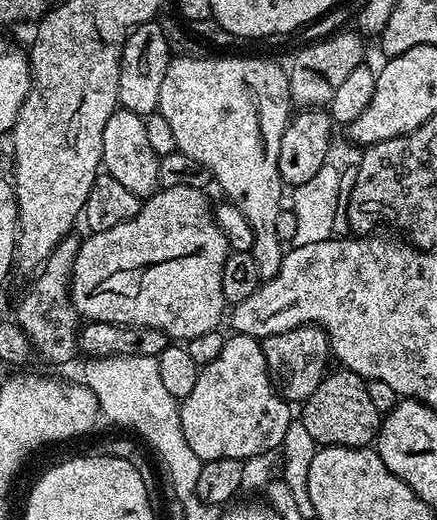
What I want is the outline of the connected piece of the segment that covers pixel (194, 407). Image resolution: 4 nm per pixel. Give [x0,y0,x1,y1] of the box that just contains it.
[179,332,294,462]

